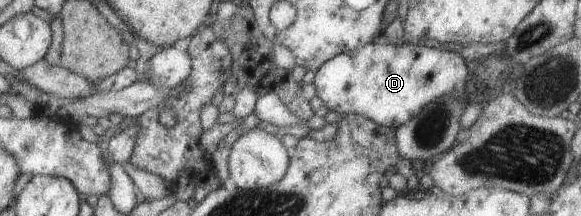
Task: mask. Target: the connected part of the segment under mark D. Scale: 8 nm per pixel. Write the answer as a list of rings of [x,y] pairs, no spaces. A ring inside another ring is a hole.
[[[417,40],[401,45],[366,43],[355,50],[339,53],[322,63],[314,73],[316,96],[330,111],[363,115],[377,125],[399,127],[407,119],[443,95],[465,99],[467,65],[459,52],[418,44]]]

